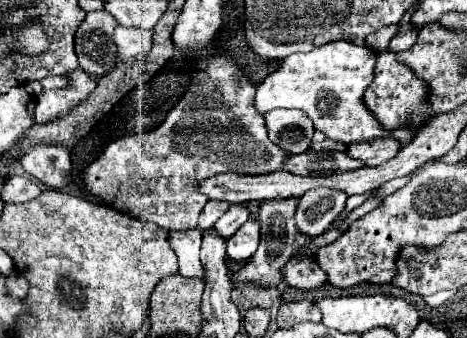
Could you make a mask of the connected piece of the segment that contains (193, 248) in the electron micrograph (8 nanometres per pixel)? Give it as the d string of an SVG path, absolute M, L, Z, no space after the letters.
M200 229L182 231L182 233L170 233L170 247L178 255L180 275L182 277L194 277L204 281L204 271L200 263Z

